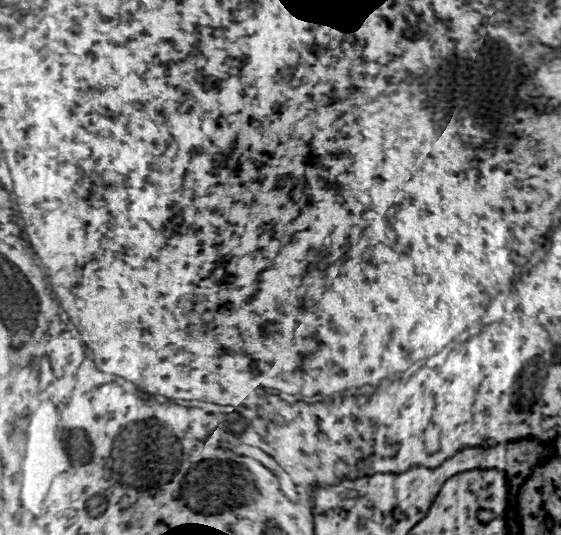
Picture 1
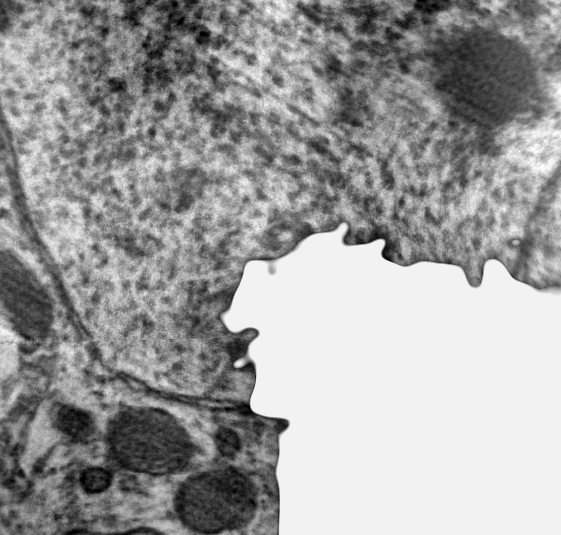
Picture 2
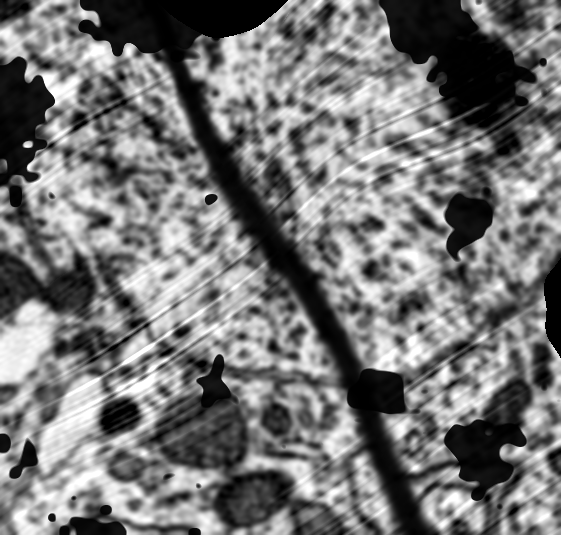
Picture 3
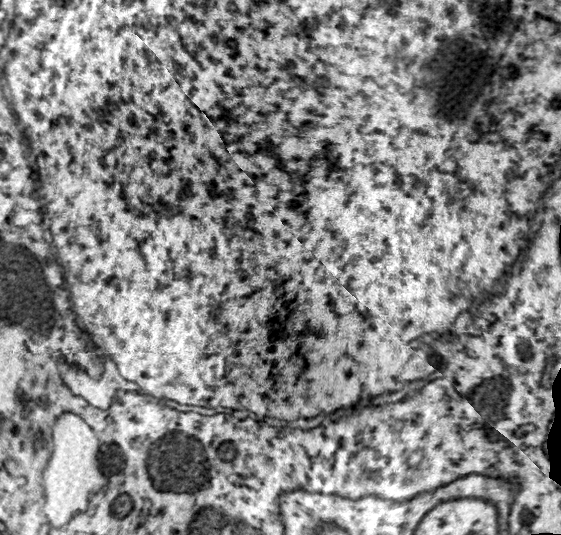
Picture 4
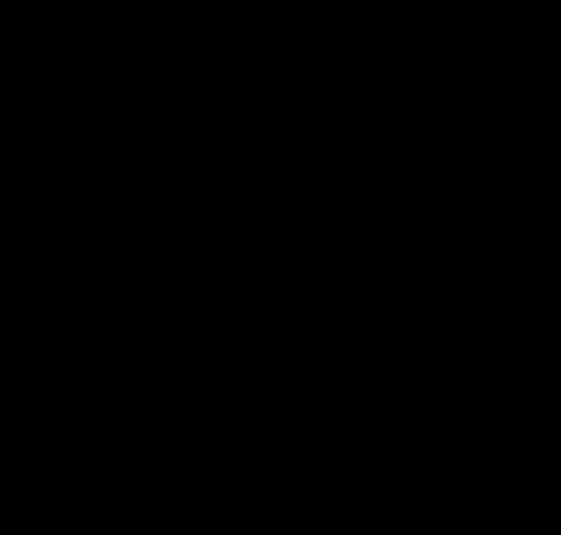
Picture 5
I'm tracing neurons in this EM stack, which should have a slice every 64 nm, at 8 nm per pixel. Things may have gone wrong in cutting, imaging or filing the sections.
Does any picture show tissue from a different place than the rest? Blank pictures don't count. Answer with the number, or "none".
none

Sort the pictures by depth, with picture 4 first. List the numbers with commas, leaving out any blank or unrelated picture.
4, 3, 1, 2

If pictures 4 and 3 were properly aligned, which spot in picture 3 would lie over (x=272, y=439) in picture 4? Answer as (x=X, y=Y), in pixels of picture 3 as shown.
(x=328, y=399)

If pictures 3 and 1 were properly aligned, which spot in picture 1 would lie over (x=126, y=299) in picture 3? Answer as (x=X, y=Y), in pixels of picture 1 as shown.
(x=73, y=320)

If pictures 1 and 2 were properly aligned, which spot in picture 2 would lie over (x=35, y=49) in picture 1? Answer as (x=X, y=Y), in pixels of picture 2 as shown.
(x=49, y=33)

